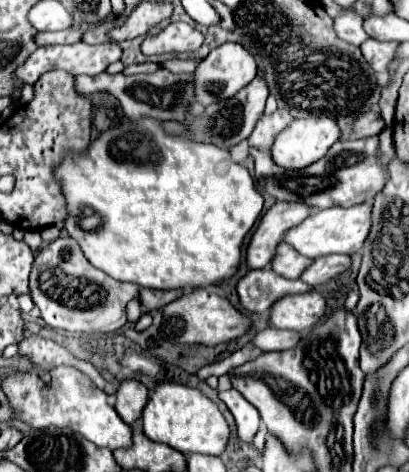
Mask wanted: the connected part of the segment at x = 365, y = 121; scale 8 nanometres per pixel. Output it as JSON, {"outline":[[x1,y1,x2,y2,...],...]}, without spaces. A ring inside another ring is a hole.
{"outline":[[364,112,356,118,352,130,354,130,354,136,356,138,366,138,366,136,376,136,380,134,384,128,384,122,382,122,382,116,378,112]]}

